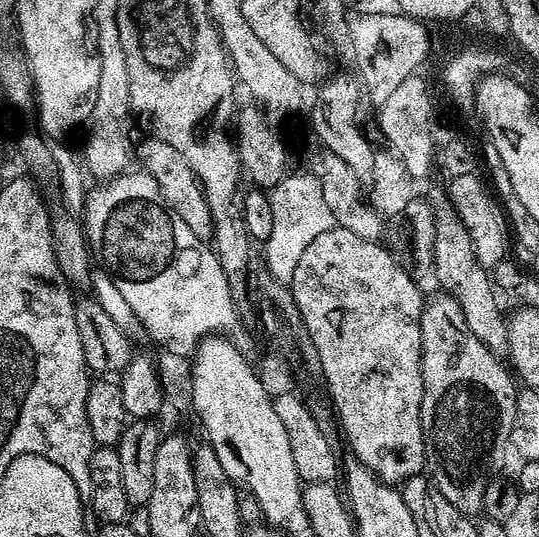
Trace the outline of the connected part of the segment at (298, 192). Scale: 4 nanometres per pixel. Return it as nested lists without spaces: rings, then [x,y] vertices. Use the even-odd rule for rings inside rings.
[[[286,175],[268,195],[274,213],[274,231],[265,242],[266,257],[271,271],[278,279],[290,279],[302,252],[324,231],[335,226],[333,215],[324,199],[319,176],[292,177]]]

